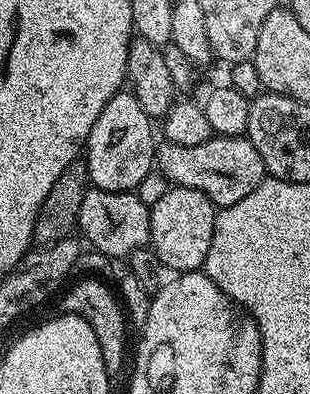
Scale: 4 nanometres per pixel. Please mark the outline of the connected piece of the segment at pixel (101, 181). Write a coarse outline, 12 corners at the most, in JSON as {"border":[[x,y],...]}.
{"border":[[133,91],[110,98],[84,148],[105,191],[156,167],[151,117]]}

